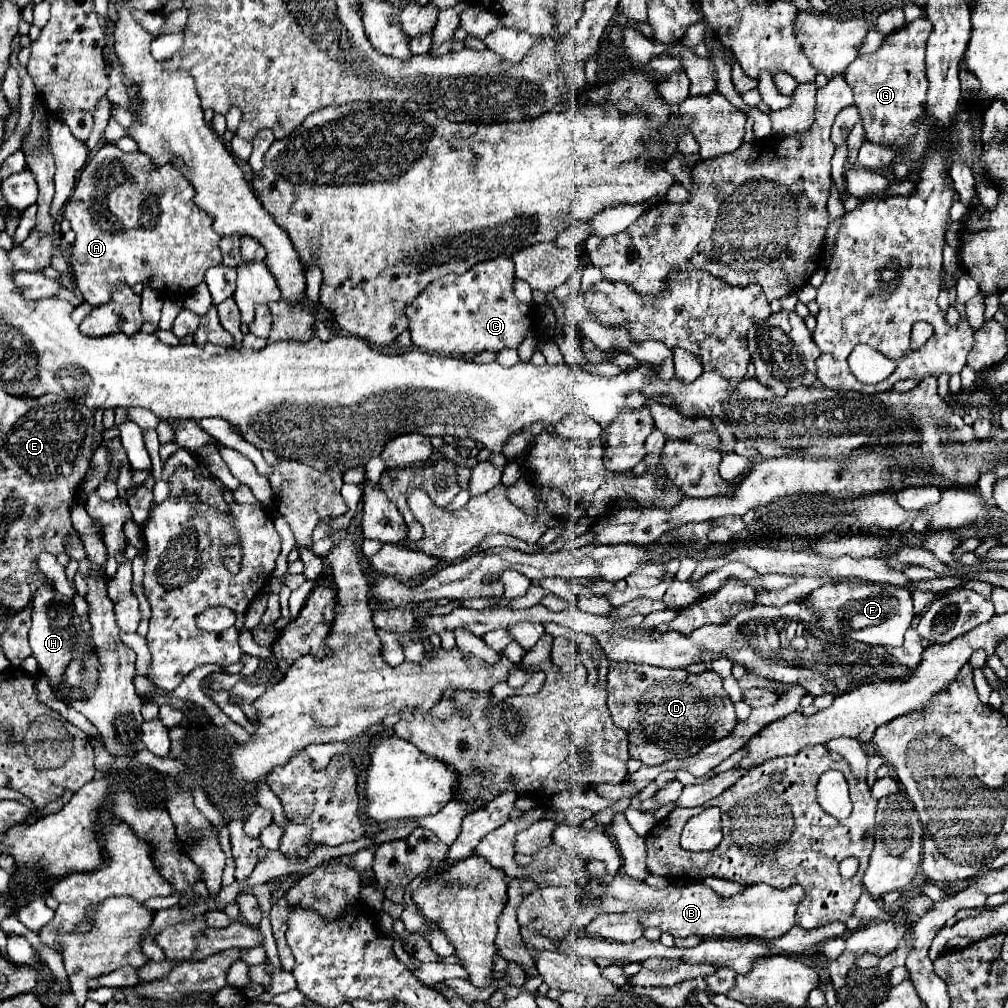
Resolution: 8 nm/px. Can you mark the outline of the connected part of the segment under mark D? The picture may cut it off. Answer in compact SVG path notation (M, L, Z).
M611 662L609 664L609 712L615 722L615 726L625 728L629 734L629 754L635 760L641 760L647 766L663 764L671 758L683 758L693 756L707 744L725 738L731 728L737 724L735 708L727 692L723 690L723 680L717 672L701 672L701 674L689 674L685 670L675 668L655 668L647 664L631 664L631 662Z

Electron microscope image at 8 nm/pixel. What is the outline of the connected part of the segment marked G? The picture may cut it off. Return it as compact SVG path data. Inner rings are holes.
M913 20L887 34L877 52L857 56L845 72L845 80L855 94L855 106L861 112L865 138L905 152L909 150L917 158L931 146L931 120L925 116L925 44L929 32L929 20Z

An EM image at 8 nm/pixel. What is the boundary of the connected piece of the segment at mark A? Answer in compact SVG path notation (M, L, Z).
M103 146L85 164L73 194L63 206L71 230L77 234L71 252L71 264L77 274L77 288L85 302L101 306L111 300L111 292L117 284L143 284L151 290L189 292L203 282L203 274L211 266L221 264L219 240L221 236L211 228L213 220L193 202L191 184L171 164L155 168L151 160L141 152L121 152L117 146Z

